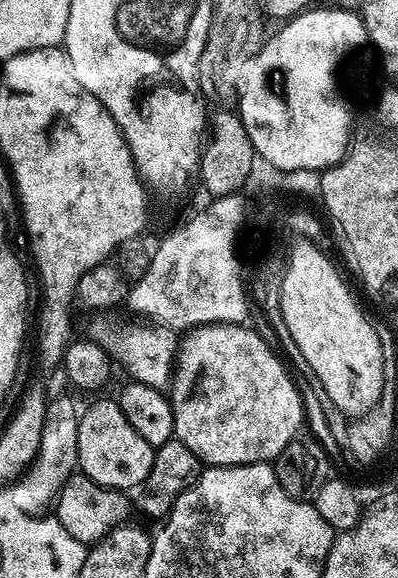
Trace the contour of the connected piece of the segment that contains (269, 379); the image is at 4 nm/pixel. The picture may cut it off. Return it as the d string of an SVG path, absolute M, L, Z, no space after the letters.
M218 323L193 328L179 340L170 383L175 438L180 439L190 453L197 455L201 464L210 467L271 464L280 456L282 449L301 434L306 420L297 380L288 376L289 368L265 339L258 332L251 331L248 325Z

